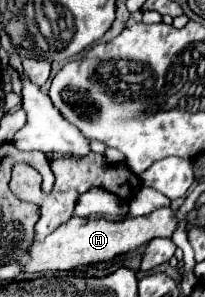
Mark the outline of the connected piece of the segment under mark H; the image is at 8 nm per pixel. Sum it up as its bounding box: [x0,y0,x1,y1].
[24,209,178,271]

